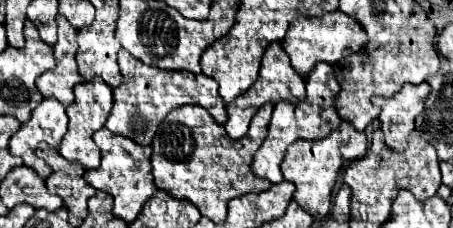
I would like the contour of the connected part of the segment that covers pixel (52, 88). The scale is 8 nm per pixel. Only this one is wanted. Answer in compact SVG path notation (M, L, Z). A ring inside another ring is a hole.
M64 61L64 63L58 63L58 67L50 69L48 73L42 73L36 79L36 89L42 93L42 97L56 97L62 105L68 107L74 101L76 83L82 83L76 63Z

